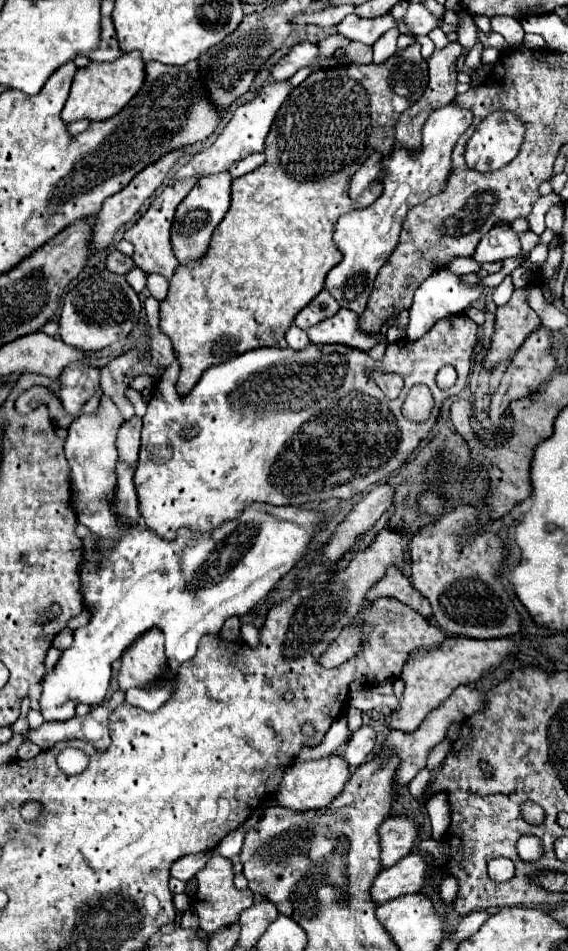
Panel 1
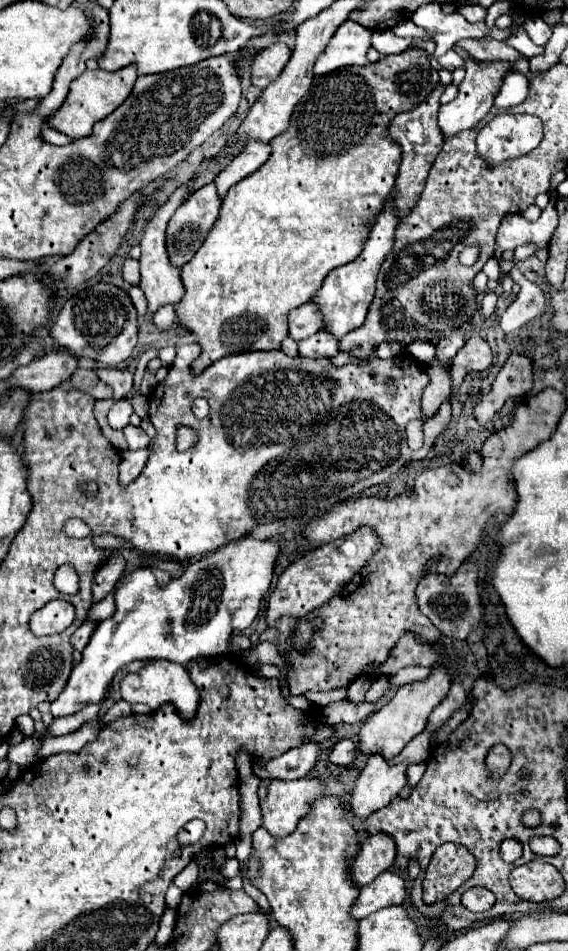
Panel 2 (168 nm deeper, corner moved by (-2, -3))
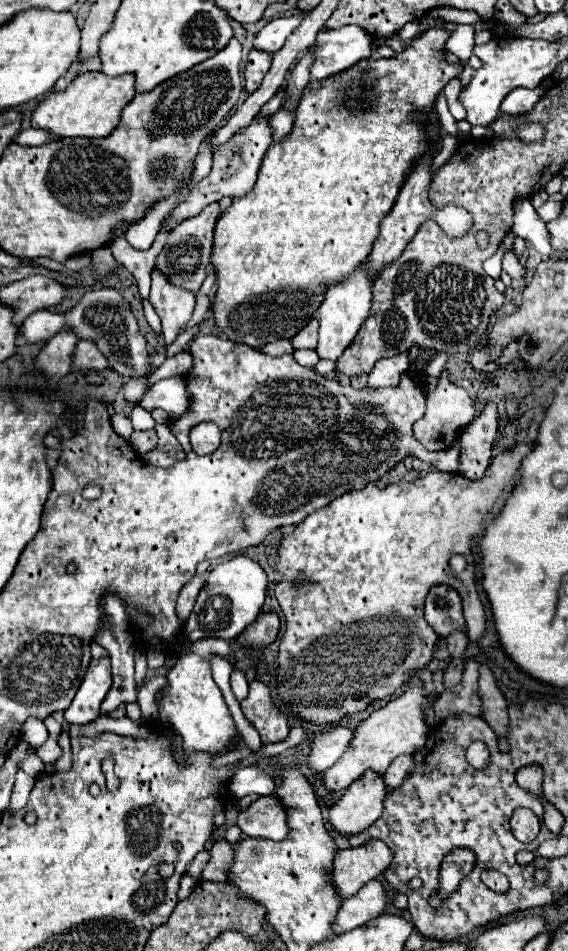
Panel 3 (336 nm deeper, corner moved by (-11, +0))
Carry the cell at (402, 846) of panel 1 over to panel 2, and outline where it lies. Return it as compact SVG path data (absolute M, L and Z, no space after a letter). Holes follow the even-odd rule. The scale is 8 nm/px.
M371 834L363 840L361 850L351 866L353 880L359 886L373 882L381 872L389 870L395 862L397 844L393 844L393 836L389 834Z

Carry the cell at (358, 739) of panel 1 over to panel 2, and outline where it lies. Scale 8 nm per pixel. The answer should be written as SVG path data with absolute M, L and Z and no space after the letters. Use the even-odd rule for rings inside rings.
M343 738L333 746L333 750L329 754L329 760L333 764L339 764L339 766L353 766L353 762L355 762L355 758L359 754L361 752L359 752L357 744L353 740L349 740L349 738Z

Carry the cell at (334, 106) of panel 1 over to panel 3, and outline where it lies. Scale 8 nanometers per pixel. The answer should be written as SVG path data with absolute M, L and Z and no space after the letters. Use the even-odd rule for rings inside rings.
M432 27L424 33L420 33L418 37L414 37L410 41L410 45L406 45L404 51L398 53L396 57L362 59L352 69L346 69L344 73L338 73L338 75L324 79L324 81L312 81L310 85L306 85L306 93L302 93L302 101L298 103L296 119L294 119L294 127L292 127L290 135L284 141L270 145L270 149L266 151L266 157L260 165L260 173L258 173L258 181L256 181L254 189L246 197L234 199L232 205L228 207L228 211L216 223L212 267L216 269L218 291L216 291L216 301L214 301L214 319L216 319L216 325L220 327L220 331L226 333L226 337L230 341L244 343L250 347L260 347L260 345L270 343L270 341L292 339L314 317L318 305L322 303L326 289L334 281L342 281L342 277L348 277L350 273L354 273L354 269L358 265L362 265L362 261L366 261L366 257L370 255L372 245L380 233L380 221L382 221L382 217L386 217L390 213L408 173L414 169L416 159L426 155L432 149L432 139L428 137L428 131L424 129L424 121L422 119L410 119L412 113L414 111L432 113L434 103L436 103L440 91L444 89L444 85L462 73L462 63L450 65L446 61L448 37L450 37L448 29Z

